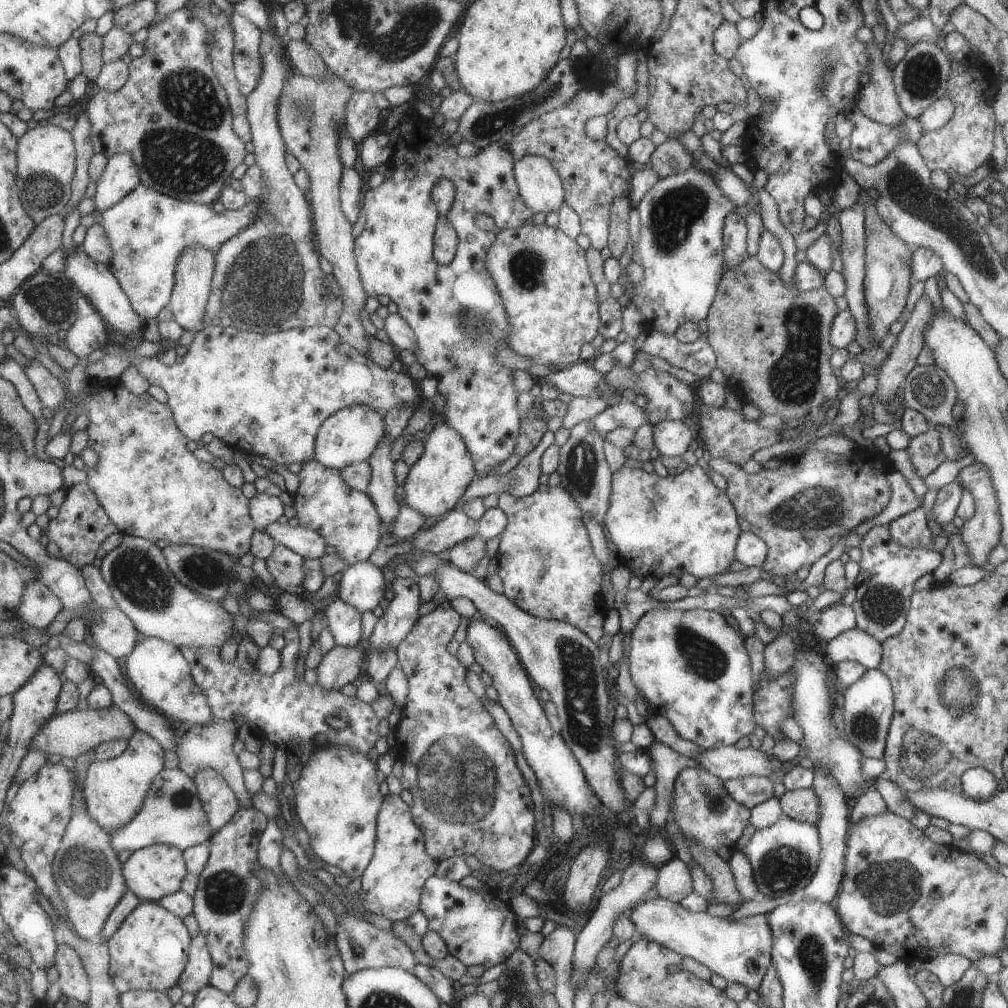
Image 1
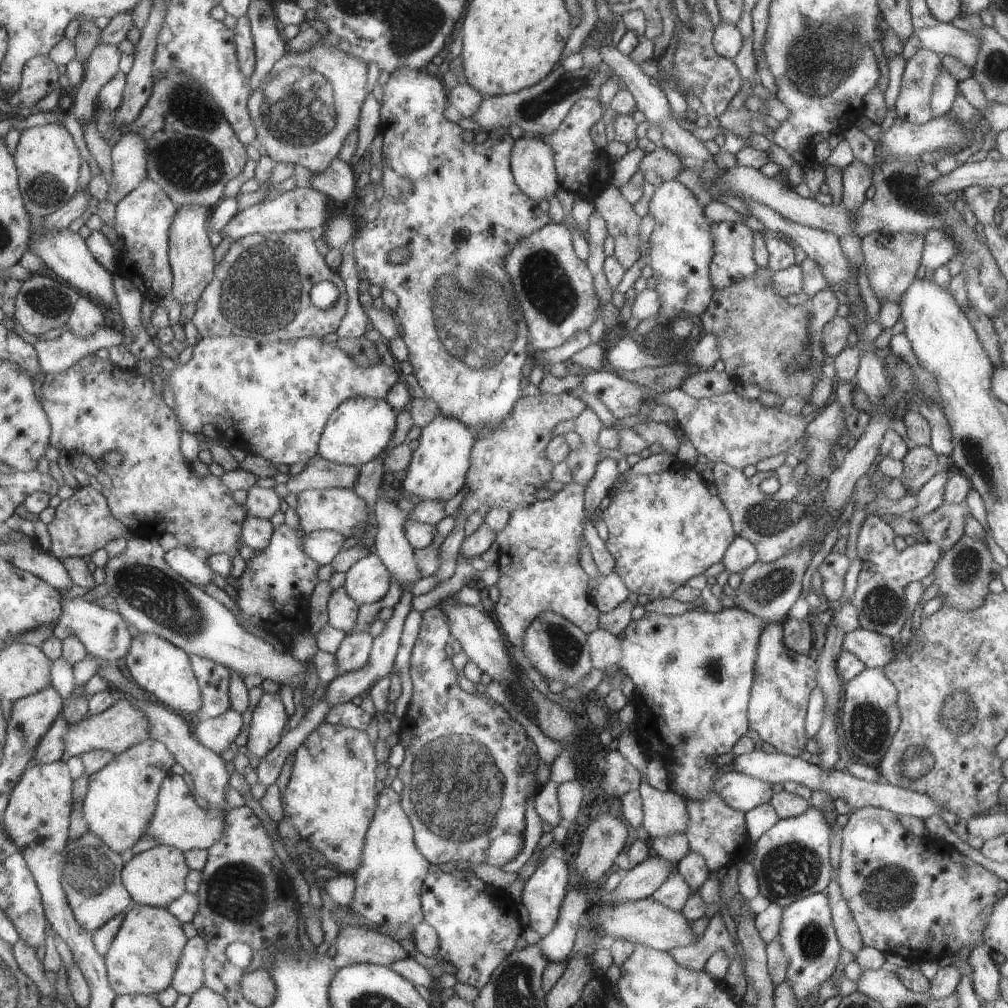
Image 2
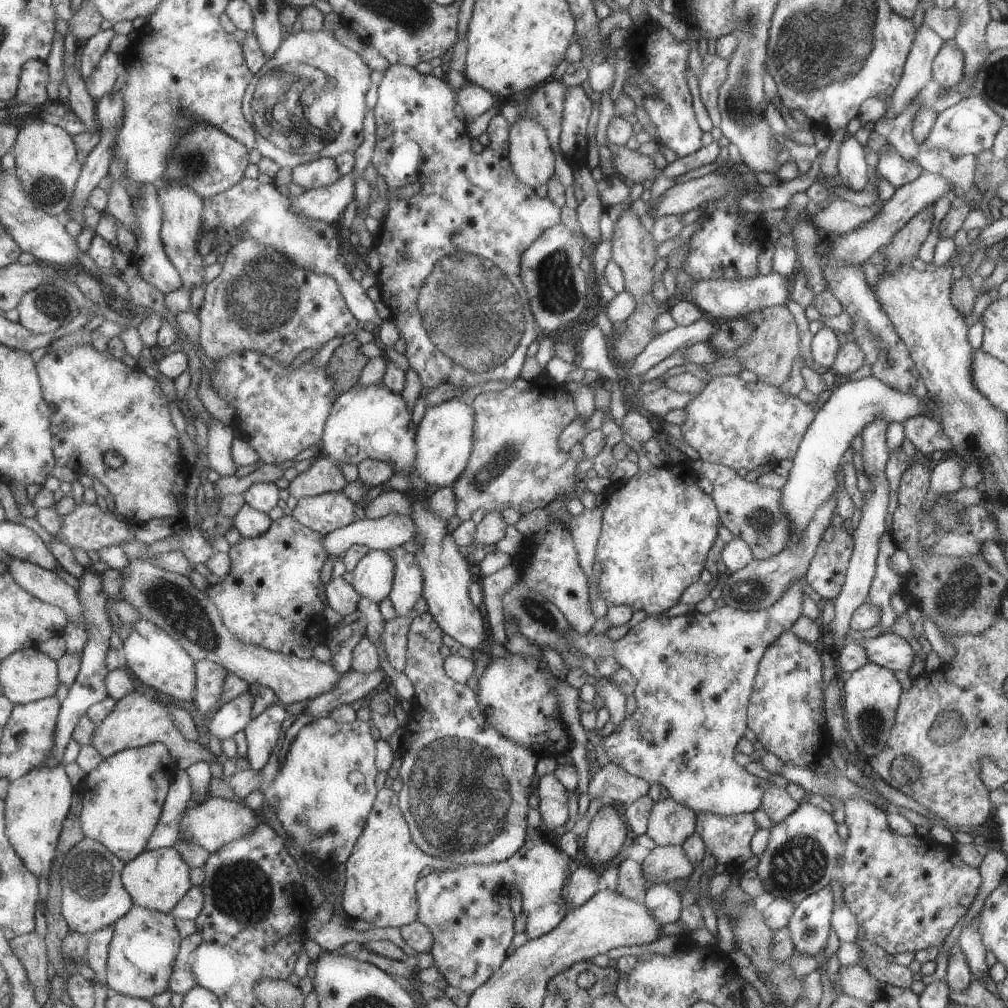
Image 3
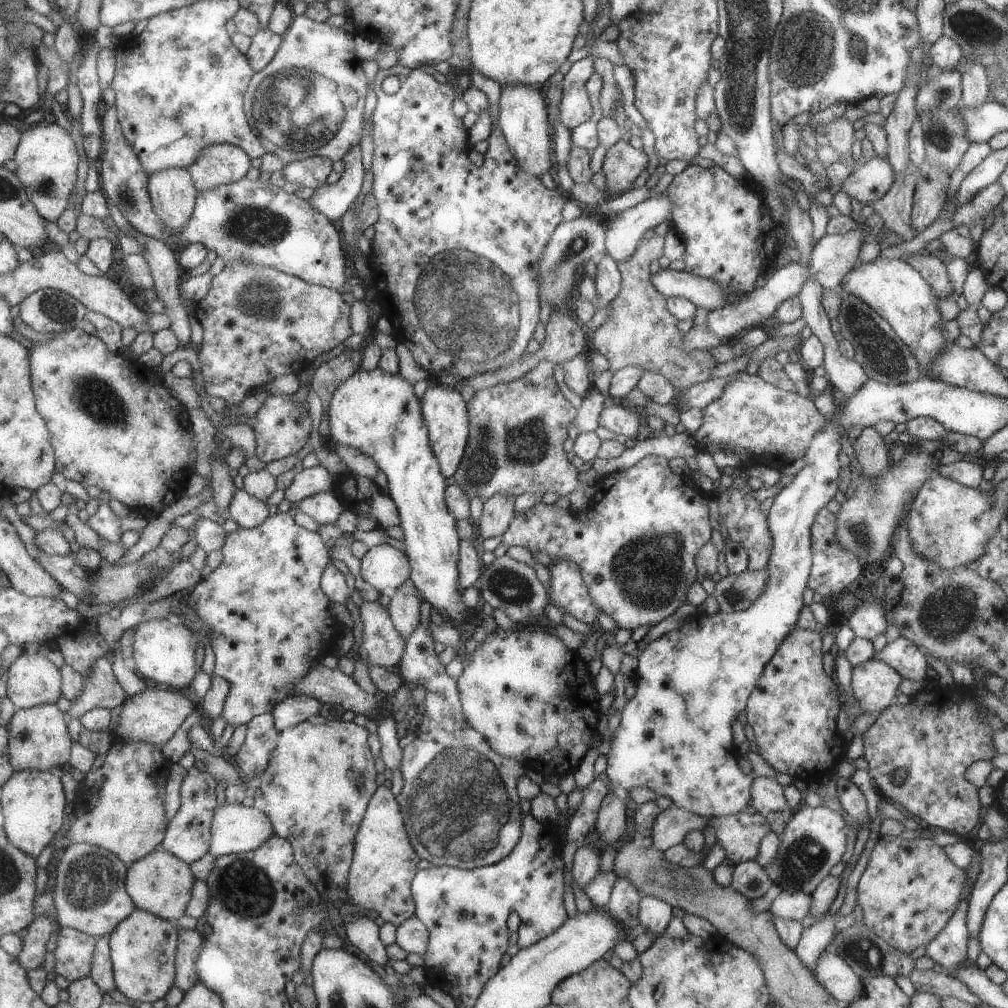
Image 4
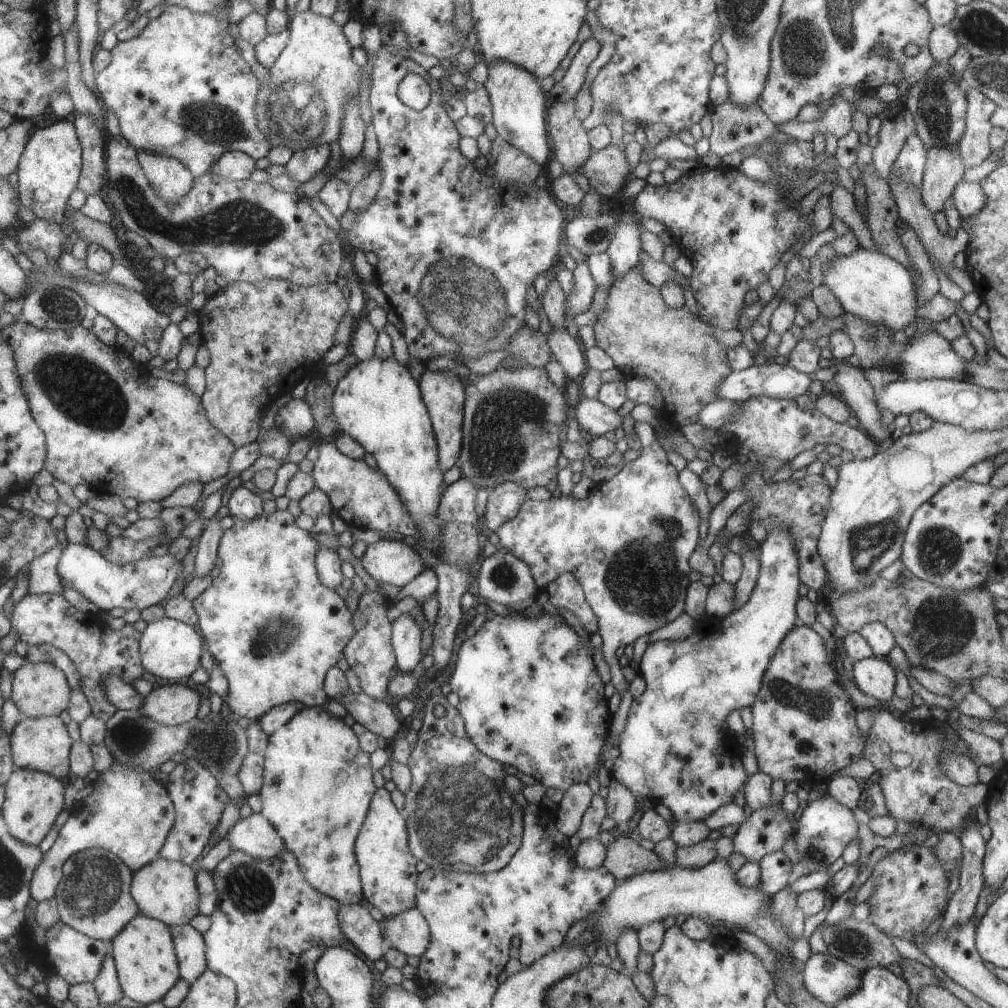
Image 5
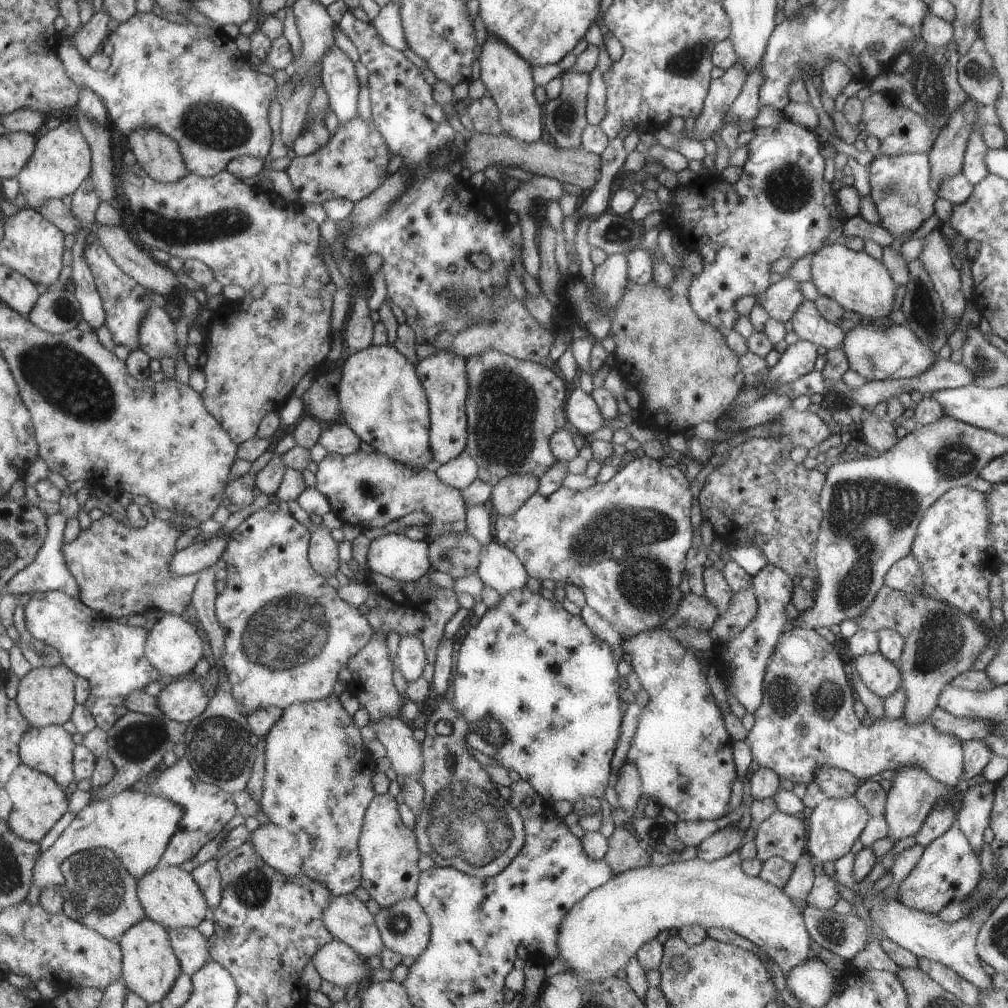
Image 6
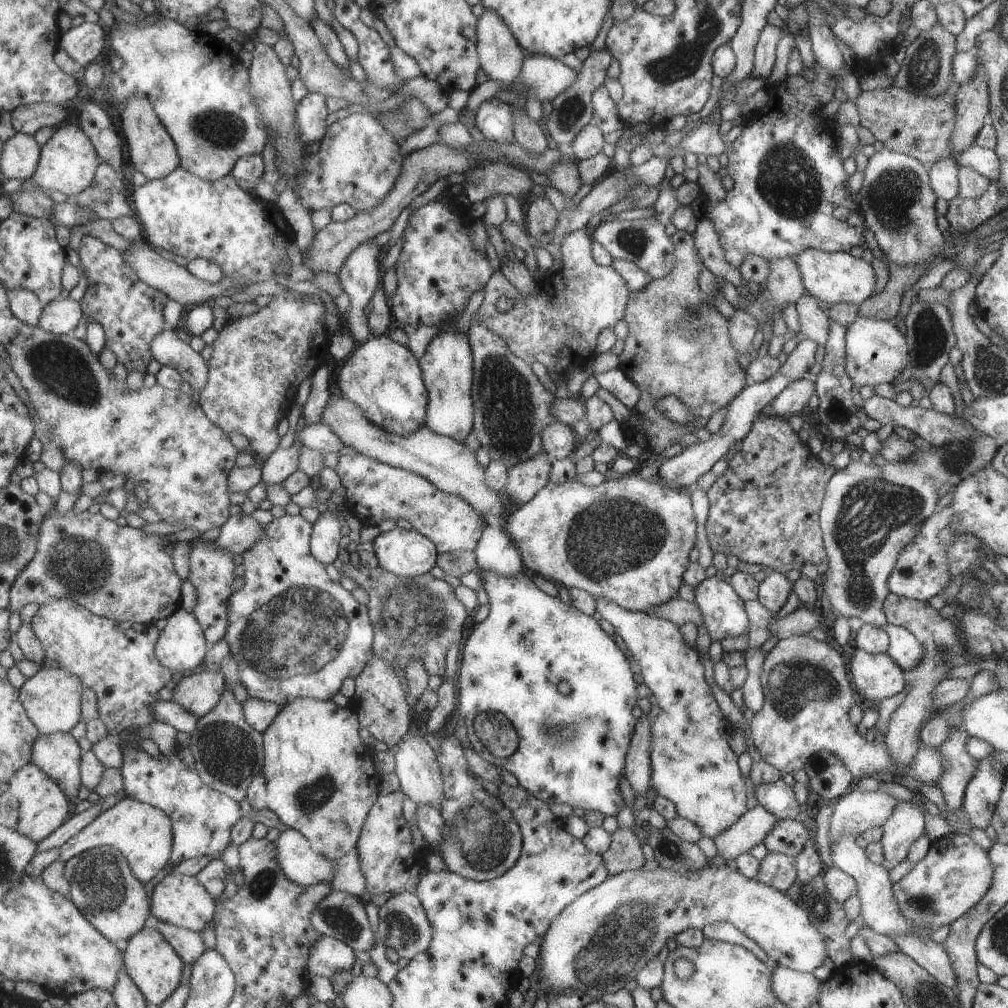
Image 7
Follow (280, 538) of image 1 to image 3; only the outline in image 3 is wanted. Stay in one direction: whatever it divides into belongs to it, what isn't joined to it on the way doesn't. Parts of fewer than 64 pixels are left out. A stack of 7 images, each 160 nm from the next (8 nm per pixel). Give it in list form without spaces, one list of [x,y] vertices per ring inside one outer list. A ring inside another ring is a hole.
[[[389,513],[378,519],[361,518],[323,536],[322,545],[328,556],[341,557],[352,544],[388,551],[404,542],[412,542],[415,525],[404,514]]]

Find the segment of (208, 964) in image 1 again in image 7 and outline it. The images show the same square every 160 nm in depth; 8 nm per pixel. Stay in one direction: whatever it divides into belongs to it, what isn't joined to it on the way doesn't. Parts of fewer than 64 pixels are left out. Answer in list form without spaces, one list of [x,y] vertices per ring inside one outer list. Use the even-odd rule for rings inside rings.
[[[152,915],[148,917],[144,927],[159,931],[171,944],[173,951],[181,958],[183,964],[193,964],[206,950],[199,933],[155,920]]]

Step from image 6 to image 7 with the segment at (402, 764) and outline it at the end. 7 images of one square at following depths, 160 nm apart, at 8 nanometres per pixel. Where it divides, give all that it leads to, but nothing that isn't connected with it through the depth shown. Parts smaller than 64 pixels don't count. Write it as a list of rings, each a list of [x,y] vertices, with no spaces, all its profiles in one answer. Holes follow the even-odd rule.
[[[407,732],[403,734],[403,738],[395,744],[397,752],[393,754],[394,773],[399,780],[399,789],[405,797],[417,804],[427,804],[438,810],[441,807],[441,798],[443,798],[443,778],[439,772],[434,750],[429,744],[421,738]]]

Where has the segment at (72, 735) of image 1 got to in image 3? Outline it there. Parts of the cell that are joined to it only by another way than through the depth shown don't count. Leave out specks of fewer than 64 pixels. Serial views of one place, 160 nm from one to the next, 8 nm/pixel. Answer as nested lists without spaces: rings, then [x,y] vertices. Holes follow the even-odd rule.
[[[141,692],[127,693],[123,698],[116,701],[107,718],[97,725],[93,745],[106,759],[123,749],[163,743],[168,747],[172,759],[176,762],[176,768],[183,770],[197,761],[203,761],[207,764],[216,762],[215,756],[205,747],[199,745],[199,743],[185,740],[181,736],[181,733],[173,724],[172,715],[168,713],[168,709],[169,705],[163,706],[161,702],[156,702],[153,698],[149,698]]]

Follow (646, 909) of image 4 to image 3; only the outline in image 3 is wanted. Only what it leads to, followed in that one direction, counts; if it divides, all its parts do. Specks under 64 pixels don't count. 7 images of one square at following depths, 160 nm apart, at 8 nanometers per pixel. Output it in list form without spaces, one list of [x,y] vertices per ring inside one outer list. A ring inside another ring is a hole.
[[[657,883],[645,891],[642,904],[659,925],[676,922],[680,918],[680,896],[669,884]]]

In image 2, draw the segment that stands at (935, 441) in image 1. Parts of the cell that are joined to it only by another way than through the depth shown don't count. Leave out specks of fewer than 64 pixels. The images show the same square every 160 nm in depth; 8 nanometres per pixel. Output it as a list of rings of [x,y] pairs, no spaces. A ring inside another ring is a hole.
[[[909,445],[909,450],[902,458],[903,470],[899,480],[906,494],[914,496],[929,478],[941,470],[936,456],[930,446]]]

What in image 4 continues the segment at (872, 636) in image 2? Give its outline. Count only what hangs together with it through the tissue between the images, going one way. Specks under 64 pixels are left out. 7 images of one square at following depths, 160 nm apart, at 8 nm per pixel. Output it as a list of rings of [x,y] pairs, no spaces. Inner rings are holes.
[[[897,637],[887,643],[880,652],[875,652],[875,658],[889,665],[899,676],[909,680],[923,680],[927,678],[927,660],[923,651],[919,650],[911,641]]]

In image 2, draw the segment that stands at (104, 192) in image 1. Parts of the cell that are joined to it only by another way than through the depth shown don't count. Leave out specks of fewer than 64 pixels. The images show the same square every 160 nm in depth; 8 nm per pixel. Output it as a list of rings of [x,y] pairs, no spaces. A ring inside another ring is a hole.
[[[125,133],[110,147],[112,179],[107,201],[116,204],[148,176],[148,147],[139,133]]]

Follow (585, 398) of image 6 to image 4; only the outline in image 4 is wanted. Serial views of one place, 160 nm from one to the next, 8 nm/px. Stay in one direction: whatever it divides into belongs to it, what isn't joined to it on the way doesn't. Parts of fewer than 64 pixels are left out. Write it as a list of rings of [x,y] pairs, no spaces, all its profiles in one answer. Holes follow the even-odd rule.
[[[618,402],[600,410],[598,425],[615,434],[623,434],[630,438],[633,434],[637,434],[637,428],[639,428],[636,417],[636,410]]]

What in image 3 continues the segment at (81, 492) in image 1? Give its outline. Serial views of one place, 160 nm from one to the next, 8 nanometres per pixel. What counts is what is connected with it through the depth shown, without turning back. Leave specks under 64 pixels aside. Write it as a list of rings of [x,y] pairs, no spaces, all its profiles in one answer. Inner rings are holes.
[[[96,504],[75,506],[73,511],[65,516],[63,530],[58,534],[60,541],[73,548],[100,551],[109,545],[118,545],[123,541],[133,540],[132,528],[117,514],[103,512]]]

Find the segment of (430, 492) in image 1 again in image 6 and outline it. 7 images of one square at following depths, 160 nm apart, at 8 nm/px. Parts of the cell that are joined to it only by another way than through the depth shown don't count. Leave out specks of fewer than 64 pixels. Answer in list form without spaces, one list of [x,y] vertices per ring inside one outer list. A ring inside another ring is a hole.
[[[438,350],[435,354],[419,360],[415,372],[425,392],[429,414],[429,448],[433,465],[443,465],[457,458],[465,449],[467,439],[467,420],[465,400],[467,399],[466,360],[449,350]]]

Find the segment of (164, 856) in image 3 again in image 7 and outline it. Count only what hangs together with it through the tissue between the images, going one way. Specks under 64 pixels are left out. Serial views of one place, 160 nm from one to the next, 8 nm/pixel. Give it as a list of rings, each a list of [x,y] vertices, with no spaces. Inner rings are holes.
[[[167,874],[153,886],[151,900],[151,915],[155,920],[197,933],[211,924],[214,916],[215,900],[209,896],[205,888],[194,877]]]

